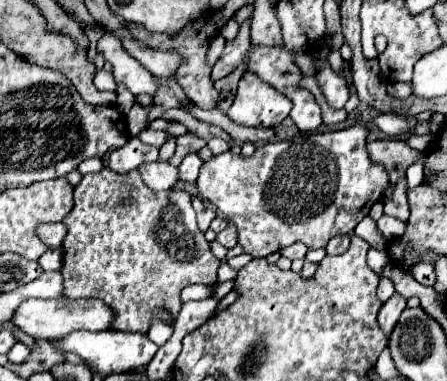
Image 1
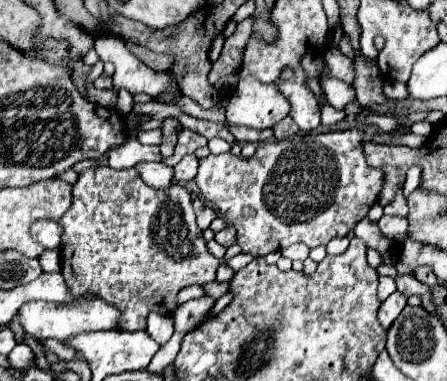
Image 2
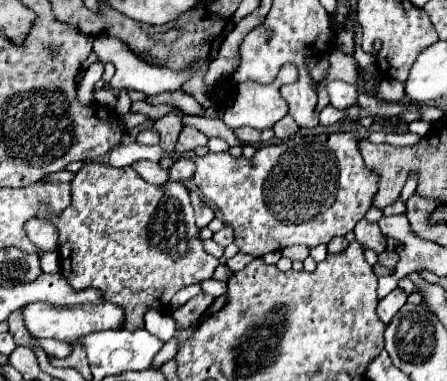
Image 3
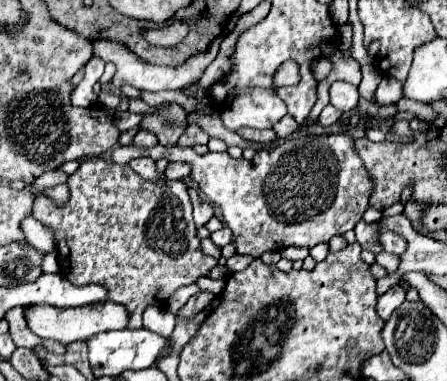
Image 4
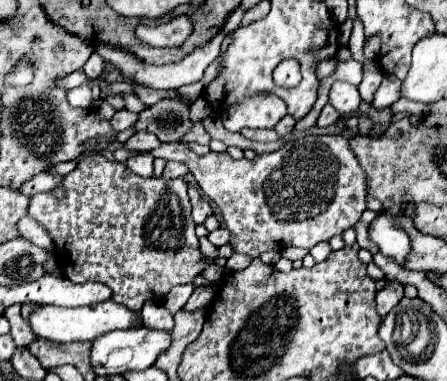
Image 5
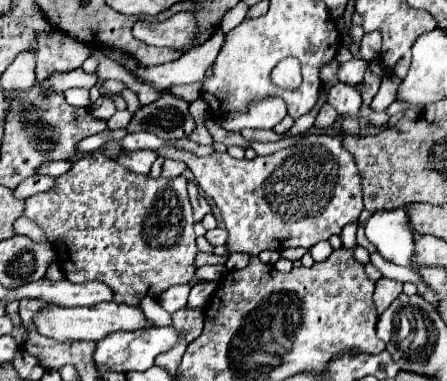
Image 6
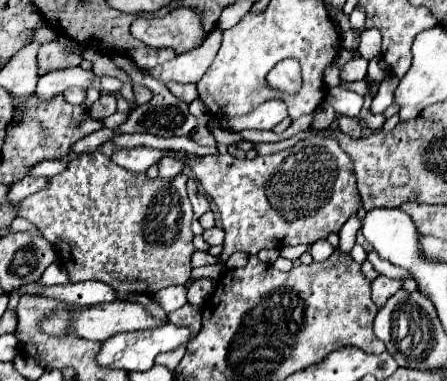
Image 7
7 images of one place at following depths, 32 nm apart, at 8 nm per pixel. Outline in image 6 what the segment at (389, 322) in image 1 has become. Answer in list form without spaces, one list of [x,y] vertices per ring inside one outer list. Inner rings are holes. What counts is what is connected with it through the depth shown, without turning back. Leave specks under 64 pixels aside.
[[[380,278],[374,290],[374,302],[376,302],[378,314],[384,312],[384,308],[388,308],[388,304],[392,304],[392,300],[396,300],[396,296],[400,294],[402,294],[402,282]]]

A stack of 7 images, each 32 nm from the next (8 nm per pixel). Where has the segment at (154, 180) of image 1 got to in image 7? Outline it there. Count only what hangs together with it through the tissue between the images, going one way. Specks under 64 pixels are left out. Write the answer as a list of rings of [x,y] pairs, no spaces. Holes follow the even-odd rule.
[[[120,148],[118,152],[112,154],[112,160],[132,172],[140,172],[144,174],[154,162],[158,162],[164,156],[162,150],[154,150],[154,148]]]

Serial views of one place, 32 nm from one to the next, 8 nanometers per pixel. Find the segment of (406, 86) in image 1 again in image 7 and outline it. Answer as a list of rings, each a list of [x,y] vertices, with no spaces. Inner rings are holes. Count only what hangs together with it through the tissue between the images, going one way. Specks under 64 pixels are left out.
[[[388,74],[380,83],[370,107],[372,113],[383,113],[393,103],[394,91],[399,83],[399,81],[395,81],[396,79],[398,80],[394,74]]]

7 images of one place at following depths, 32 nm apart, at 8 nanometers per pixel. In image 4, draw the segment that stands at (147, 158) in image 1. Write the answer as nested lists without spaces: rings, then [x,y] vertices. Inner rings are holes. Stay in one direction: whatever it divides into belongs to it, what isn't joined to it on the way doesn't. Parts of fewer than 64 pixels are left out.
[[[330,134],[330,136],[294,136],[292,140],[284,140],[274,148],[258,150],[252,160],[234,160],[228,152],[208,152],[198,156],[192,148],[140,148],[140,146],[116,146],[112,150],[114,164],[128,164],[136,158],[168,158],[168,160],[184,160],[192,164],[192,176],[198,188],[206,194],[212,204],[218,204],[224,216],[224,224],[234,234],[234,244],[239,254],[253,258],[261,257],[265,252],[282,250],[288,246],[306,246],[314,248],[320,242],[330,242],[332,236],[342,236],[362,218],[368,210],[368,196],[372,194],[372,176],[364,168],[354,140],[348,134]]]

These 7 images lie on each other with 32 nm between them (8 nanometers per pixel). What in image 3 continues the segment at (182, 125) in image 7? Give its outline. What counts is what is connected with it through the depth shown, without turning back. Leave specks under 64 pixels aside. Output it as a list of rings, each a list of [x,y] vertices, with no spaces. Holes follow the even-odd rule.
[[[172,112],[172,114],[156,120],[152,130],[156,130],[160,134],[160,146],[162,146],[166,156],[174,150],[178,134],[182,132],[182,128],[184,126],[182,126],[182,114],[180,112]]]

